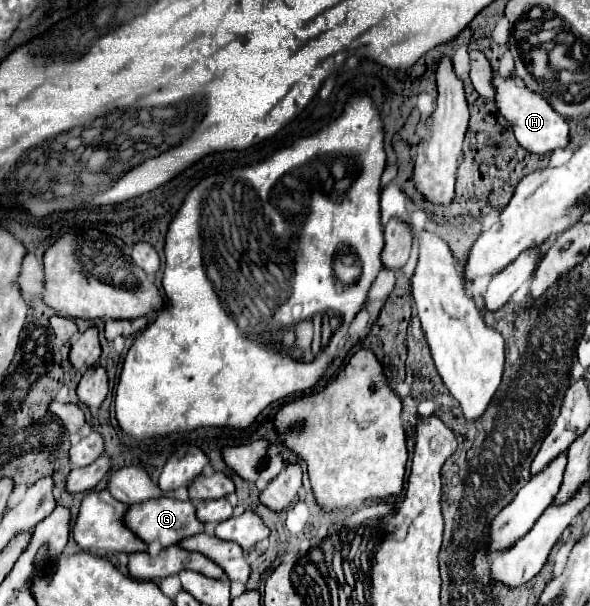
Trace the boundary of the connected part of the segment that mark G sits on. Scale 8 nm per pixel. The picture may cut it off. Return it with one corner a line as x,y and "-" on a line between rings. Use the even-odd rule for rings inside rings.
173,497
167,499
155,499
155,501
145,501
139,505
131,505
125,519
123,519
145,543
153,543
159,541
161,547
169,547
169,545
177,545
179,541
203,533
203,523
197,519
197,511
195,511
195,503
193,501
179,501

